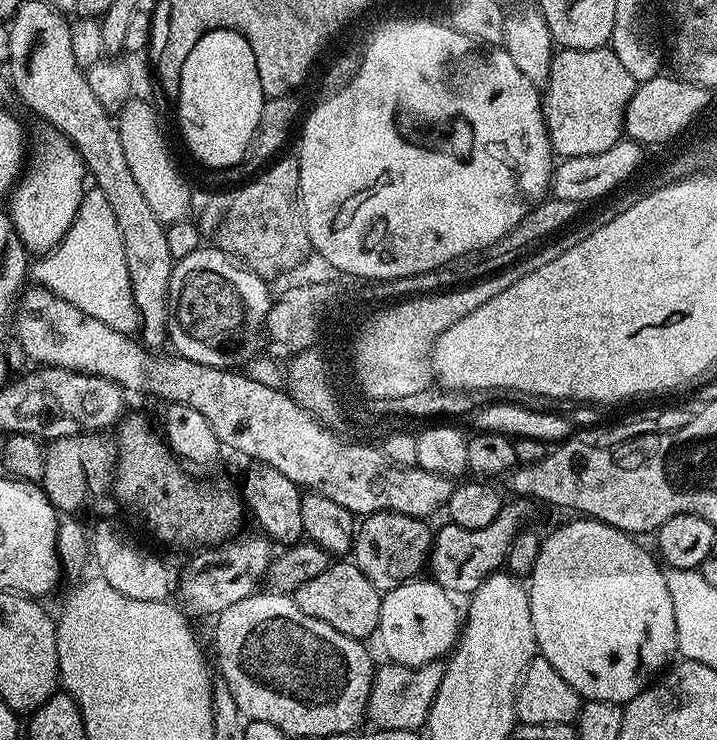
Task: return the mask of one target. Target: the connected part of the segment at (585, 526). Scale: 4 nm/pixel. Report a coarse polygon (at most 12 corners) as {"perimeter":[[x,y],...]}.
{"perimeter":[[600,520],[541,539],[539,655],[627,704],[677,651],[657,557]]}

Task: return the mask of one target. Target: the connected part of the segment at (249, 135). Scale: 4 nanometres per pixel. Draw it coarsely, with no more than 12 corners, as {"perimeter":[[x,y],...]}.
{"perimeter":[[242,34],[198,39],[174,100],[206,167],[247,157],[265,103]]}

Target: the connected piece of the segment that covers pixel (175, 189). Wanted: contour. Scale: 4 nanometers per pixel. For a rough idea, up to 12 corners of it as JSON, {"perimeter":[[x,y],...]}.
{"perimeter":[[131,98],[118,113],[126,166],[167,226],[190,212],[155,110]]}

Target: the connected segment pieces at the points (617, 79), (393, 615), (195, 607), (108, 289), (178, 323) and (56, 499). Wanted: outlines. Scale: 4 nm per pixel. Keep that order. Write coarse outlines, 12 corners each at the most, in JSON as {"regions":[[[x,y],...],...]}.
{"regions":[[[611,47],[560,48],[542,86],[557,157],[622,139],[637,81]],[[413,578],[380,598],[389,661],[447,657],[462,631],[450,593]],[[255,531],[197,551],[179,603],[215,617],[267,577],[273,541]],[[80,224],[30,274],[83,313],[139,329],[118,232]],[[219,248],[172,265],[179,355],[239,369],[257,355],[269,281]],[[100,434],[44,453],[42,487],[60,514],[109,491],[117,458]]]}

